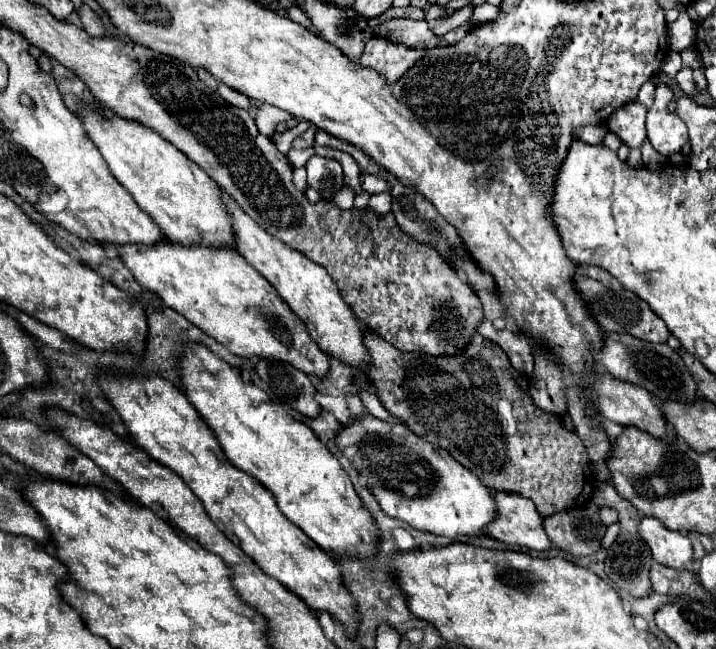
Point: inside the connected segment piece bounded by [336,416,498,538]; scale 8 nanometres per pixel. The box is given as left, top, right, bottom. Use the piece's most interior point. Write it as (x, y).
(422, 485)

